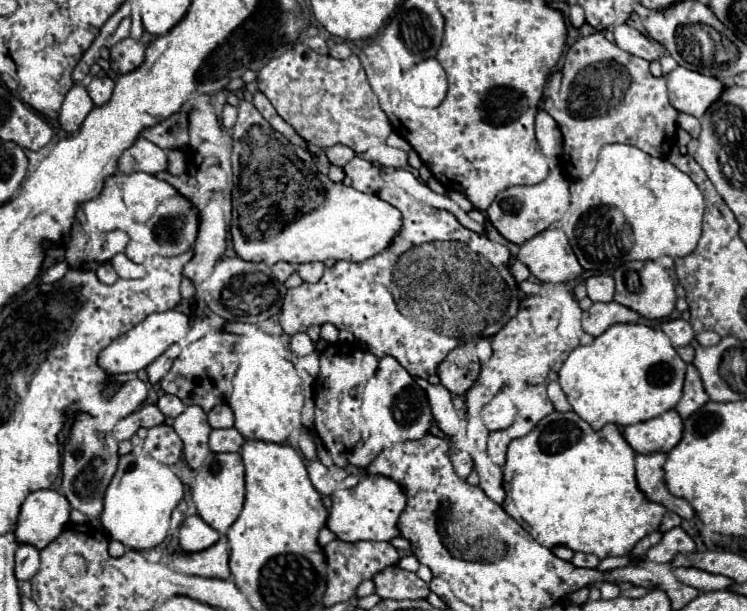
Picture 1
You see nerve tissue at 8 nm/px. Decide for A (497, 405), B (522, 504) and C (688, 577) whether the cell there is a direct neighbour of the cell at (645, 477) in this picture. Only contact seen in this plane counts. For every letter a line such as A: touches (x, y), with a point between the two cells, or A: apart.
A: apart
B: touches (640, 491)
C: apart

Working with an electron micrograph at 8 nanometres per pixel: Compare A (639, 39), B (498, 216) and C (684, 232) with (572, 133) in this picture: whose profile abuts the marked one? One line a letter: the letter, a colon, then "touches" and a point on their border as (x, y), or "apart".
A: touches (630, 53)
B: touches (566, 173)
C: touches (621, 143)

